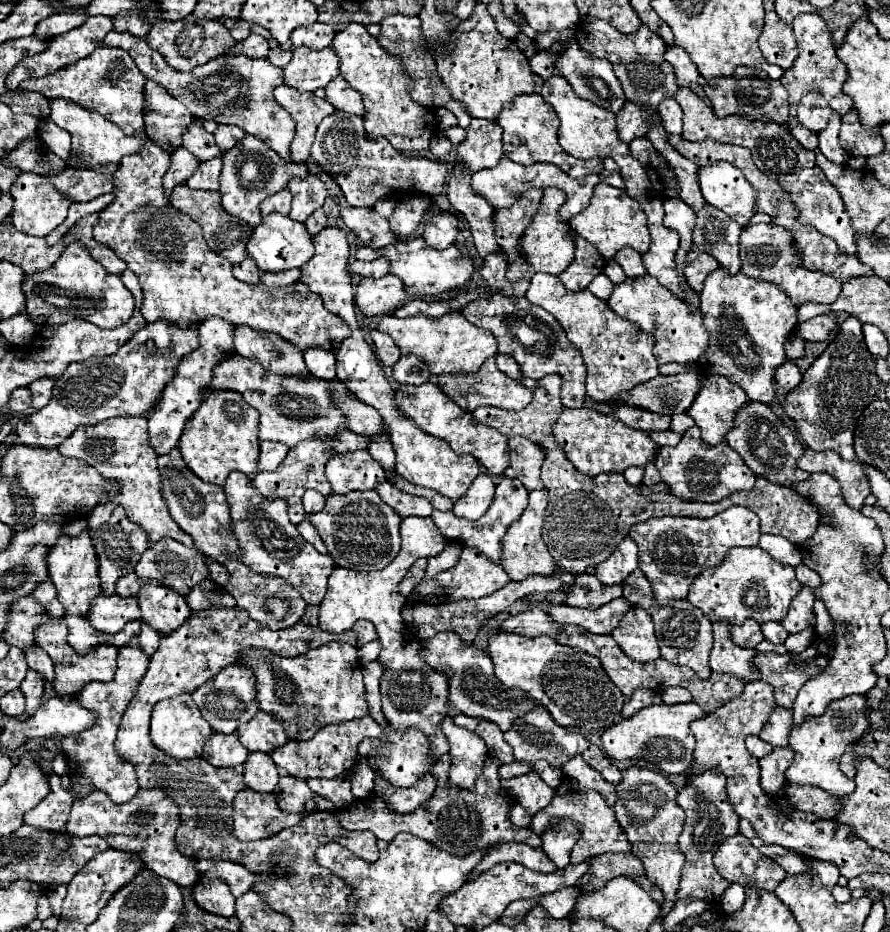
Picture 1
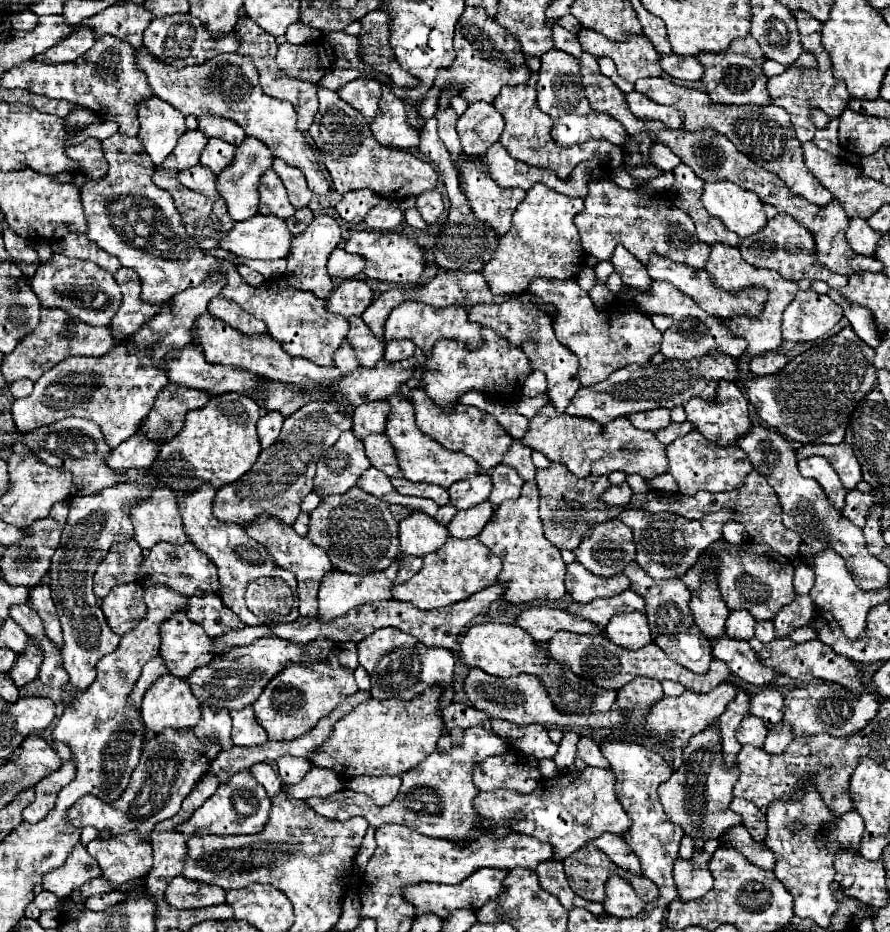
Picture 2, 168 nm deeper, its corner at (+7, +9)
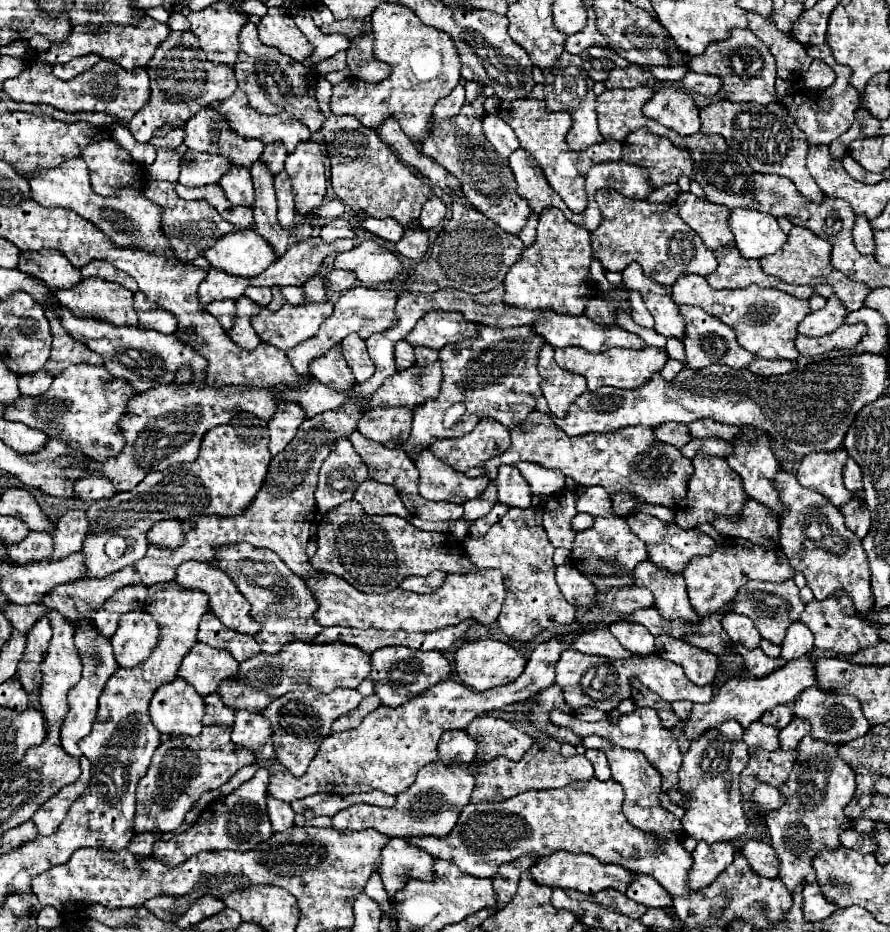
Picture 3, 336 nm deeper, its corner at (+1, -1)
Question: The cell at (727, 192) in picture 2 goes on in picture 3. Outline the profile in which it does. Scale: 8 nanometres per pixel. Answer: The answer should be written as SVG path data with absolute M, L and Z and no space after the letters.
M732 209L730 229L738 251L746 259L762 259L780 251L786 245L786 235L772 215L752 209Z

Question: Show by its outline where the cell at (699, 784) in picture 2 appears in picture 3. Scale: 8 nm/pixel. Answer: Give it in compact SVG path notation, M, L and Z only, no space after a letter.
M724 721L712 729L708 729L704 735L694 739L688 747L688 753L684 755L684 763L680 767L680 789L690 793L690 807L686 809L682 817L682 827L688 835L692 835L696 841L706 843L718 843L718 841L734 841L740 839L748 827L744 811L742 811L742 793L738 789L740 785L740 771L748 763L748 747L742 741L744 729L738 721Z

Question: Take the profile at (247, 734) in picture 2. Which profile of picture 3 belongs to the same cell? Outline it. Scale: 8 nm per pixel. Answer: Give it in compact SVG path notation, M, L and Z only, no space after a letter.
M238 711L234 725L232 725L232 741L236 745L244 745L256 751L258 759L274 759L274 745L272 745L272 725L260 713Z

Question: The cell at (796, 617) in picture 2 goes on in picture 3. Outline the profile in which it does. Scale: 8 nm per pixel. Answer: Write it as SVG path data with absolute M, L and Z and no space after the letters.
M796 621L792 623L792 627L788 627L788 633L786 633L786 641L782 645L782 657L786 661L792 661L792 659L798 659L806 653L810 653L814 649L814 635L812 631Z

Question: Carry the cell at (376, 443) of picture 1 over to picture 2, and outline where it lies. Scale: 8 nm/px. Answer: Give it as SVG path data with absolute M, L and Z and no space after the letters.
M362 403L356 407L352 419L354 419L354 435L358 439L366 439L368 435L380 435L386 429L386 417L388 417L388 407L386 403Z

